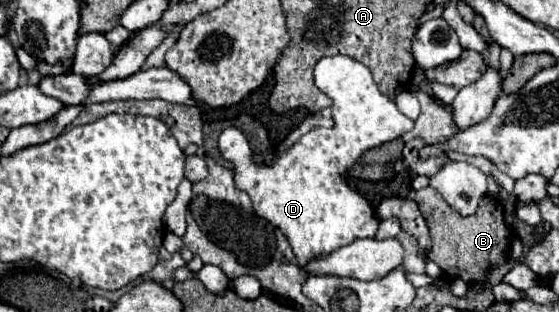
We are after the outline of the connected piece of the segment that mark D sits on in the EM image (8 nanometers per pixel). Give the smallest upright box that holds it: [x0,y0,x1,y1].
[219,56,413,266]

